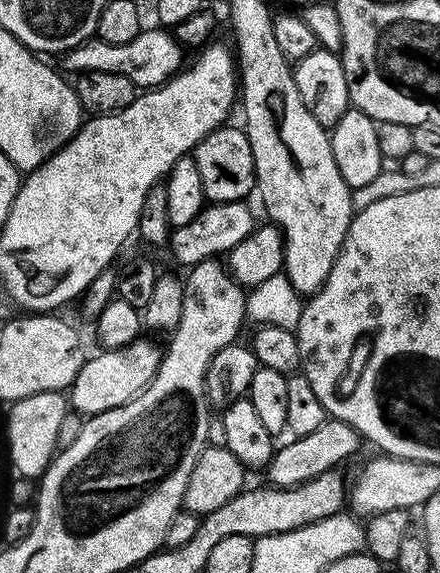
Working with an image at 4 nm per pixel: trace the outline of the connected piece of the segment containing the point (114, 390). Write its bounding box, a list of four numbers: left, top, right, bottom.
[69,337,161,417]

